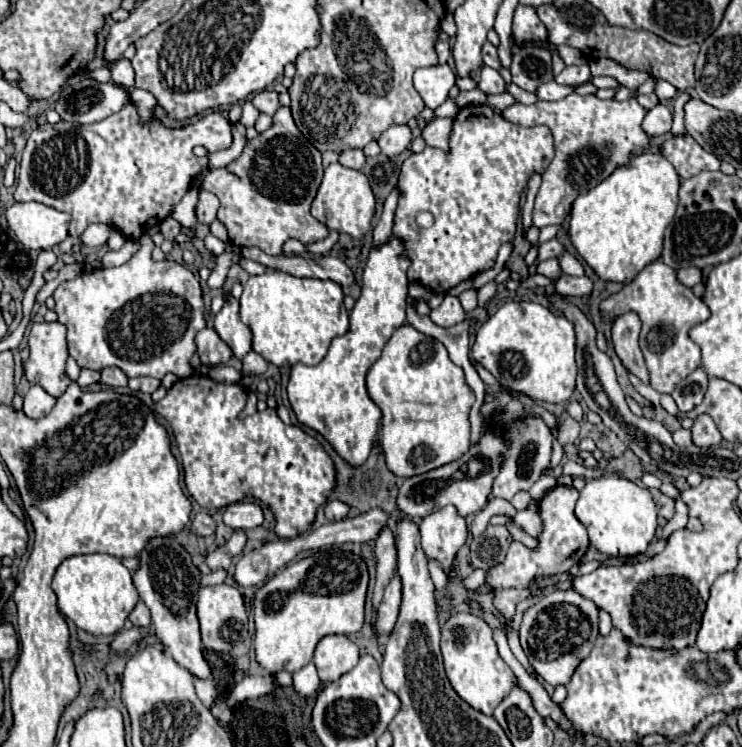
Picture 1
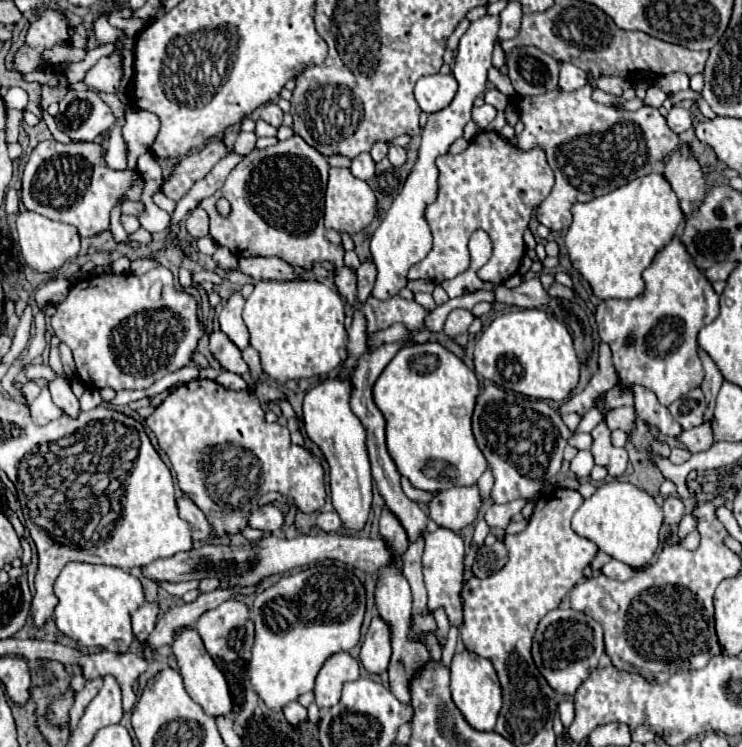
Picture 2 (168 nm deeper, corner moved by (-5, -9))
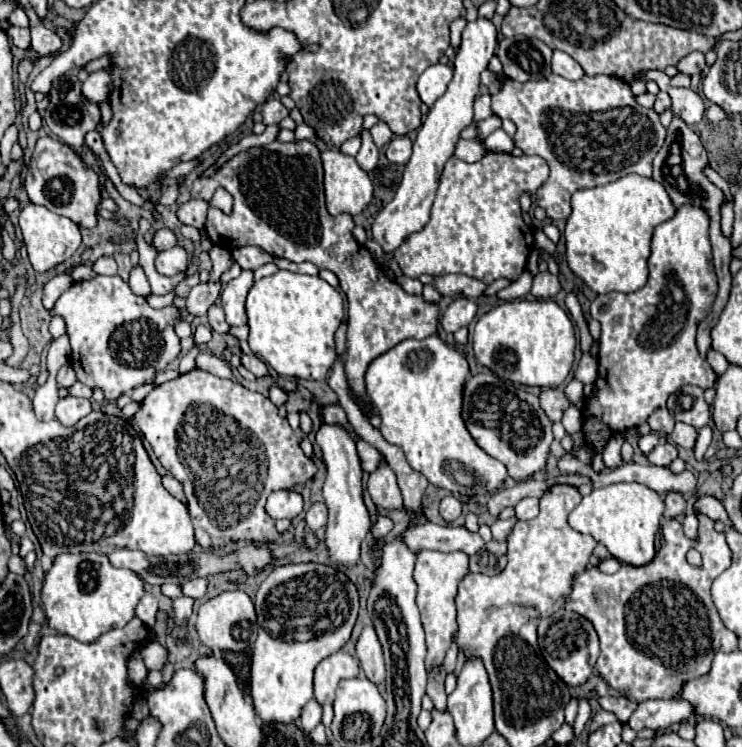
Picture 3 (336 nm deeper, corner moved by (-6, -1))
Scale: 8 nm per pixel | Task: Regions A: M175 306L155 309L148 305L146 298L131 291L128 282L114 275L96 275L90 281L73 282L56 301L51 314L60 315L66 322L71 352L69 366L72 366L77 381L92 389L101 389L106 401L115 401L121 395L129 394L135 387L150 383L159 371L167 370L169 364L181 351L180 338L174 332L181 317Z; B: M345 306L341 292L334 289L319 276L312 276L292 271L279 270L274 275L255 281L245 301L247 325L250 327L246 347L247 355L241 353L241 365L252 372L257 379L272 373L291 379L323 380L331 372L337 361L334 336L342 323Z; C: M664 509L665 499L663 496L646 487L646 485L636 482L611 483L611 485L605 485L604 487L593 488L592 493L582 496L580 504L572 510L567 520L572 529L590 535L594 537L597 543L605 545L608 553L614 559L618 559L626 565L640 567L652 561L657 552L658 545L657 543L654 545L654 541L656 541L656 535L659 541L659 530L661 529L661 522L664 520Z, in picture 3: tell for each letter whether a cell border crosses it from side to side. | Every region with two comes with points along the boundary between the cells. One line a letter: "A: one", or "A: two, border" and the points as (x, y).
A: one
B: two, border (248, 351), (256, 354), (270, 371)
C: one

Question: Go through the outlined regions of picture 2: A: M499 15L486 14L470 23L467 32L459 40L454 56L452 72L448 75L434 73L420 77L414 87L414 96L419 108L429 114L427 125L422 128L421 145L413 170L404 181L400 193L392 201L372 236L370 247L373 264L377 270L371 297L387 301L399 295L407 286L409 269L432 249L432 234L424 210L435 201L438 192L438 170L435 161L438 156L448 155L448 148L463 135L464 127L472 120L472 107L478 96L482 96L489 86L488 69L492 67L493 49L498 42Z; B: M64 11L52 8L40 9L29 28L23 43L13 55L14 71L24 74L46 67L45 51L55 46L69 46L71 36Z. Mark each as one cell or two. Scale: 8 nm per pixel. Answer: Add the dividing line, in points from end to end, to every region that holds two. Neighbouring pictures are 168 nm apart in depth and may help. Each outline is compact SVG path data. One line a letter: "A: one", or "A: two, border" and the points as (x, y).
A: two, border (452, 72), (457, 83), (454, 97), (447, 106), (429, 114)
B: one

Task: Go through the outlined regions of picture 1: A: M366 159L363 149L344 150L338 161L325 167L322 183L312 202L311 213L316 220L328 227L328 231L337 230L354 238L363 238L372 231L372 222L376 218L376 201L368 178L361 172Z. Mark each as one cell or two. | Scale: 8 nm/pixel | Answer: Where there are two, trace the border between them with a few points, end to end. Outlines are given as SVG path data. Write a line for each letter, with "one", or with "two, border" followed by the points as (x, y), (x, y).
A: two, border (336, 161), (339, 161), (346, 167), (360, 170)

